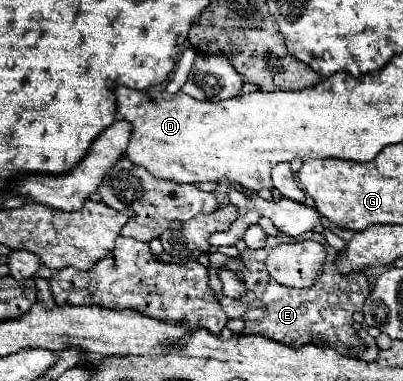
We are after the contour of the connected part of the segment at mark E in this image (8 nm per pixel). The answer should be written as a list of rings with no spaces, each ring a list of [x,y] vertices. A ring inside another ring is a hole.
[[[309,231],[295,237],[295,239],[285,237],[285,235],[281,235],[281,237],[268,236],[266,244],[267,247],[261,249],[261,251],[247,249],[245,253],[241,253],[241,257],[239,257],[241,265],[231,265],[231,259],[225,257],[223,253],[211,253],[209,255],[209,261],[211,261],[209,285],[219,295],[221,307],[227,313],[227,317],[229,319],[243,319],[247,309],[261,307],[261,309],[267,311],[267,317],[261,319],[261,321],[245,321],[245,333],[263,335],[267,339],[279,341],[279,343],[289,345],[289,347],[301,347],[301,345],[307,345],[307,343],[315,343],[315,345],[323,345],[323,347],[333,347],[335,351],[339,351],[343,355],[347,355],[349,349],[365,349],[363,341],[357,337],[357,333],[353,329],[353,313],[361,311],[361,305],[363,305],[365,297],[369,295],[369,281],[367,281],[367,277],[361,271],[351,273],[351,275],[337,273],[334,264],[337,251],[326,242],[322,233]],[[304,240],[314,240],[325,247],[327,257],[323,270],[315,284],[311,287],[305,289],[283,287],[267,273],[265,257],[267,257],[269,249],[273,246]],[[225,267],[235,271],[237,277],[245,283],[247,291],[243,293],[243,297],[231,299],[231,297],[223,297],[221,295],[219,269],[225,269]]]

